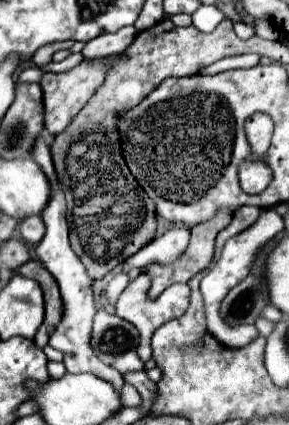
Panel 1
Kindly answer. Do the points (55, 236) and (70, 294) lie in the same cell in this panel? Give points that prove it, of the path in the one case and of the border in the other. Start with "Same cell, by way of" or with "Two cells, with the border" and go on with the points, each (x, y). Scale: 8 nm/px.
Same cell, by way of (65, 265)

